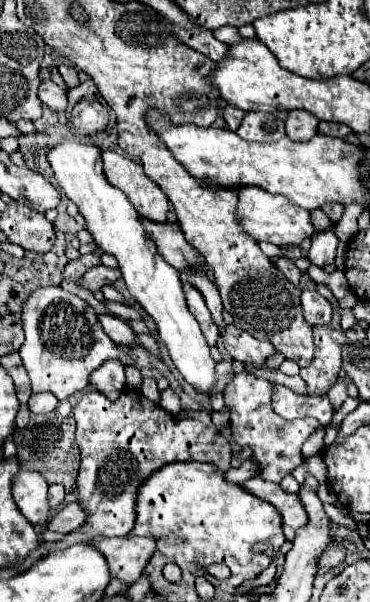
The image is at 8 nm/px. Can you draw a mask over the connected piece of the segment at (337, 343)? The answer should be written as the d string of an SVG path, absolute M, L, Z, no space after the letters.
M332 324L314 328L314 362L308 370L300 370L300 376L306 380L308 392L312 396L326 394L338 378L344 342L348 342L344 330L336 330Z

